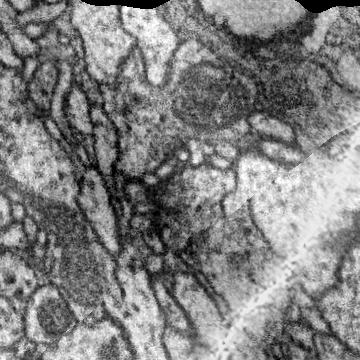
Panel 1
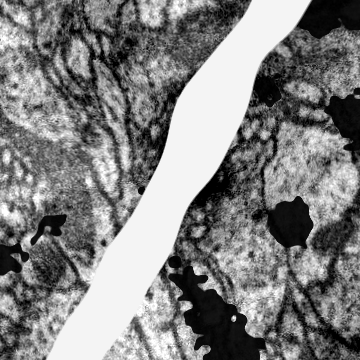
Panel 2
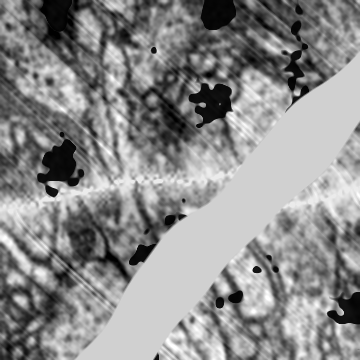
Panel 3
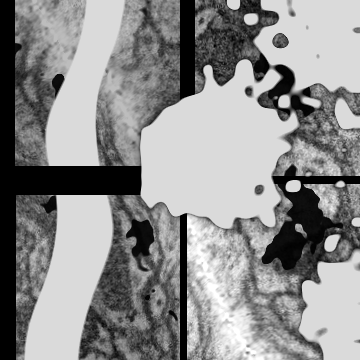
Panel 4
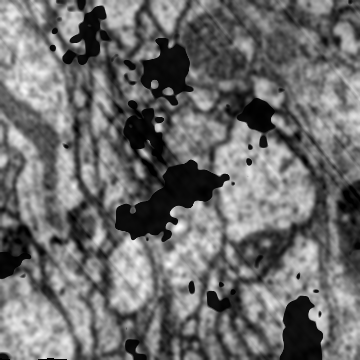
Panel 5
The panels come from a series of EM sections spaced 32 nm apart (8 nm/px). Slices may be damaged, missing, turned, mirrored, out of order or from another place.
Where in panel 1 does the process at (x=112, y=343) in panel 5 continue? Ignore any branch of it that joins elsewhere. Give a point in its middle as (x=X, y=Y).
(x=179, y=346)

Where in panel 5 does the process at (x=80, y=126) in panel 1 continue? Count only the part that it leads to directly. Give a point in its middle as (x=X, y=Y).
(x=70, y=21)

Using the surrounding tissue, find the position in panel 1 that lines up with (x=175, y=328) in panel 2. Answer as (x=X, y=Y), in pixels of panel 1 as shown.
(x=163, y=342)

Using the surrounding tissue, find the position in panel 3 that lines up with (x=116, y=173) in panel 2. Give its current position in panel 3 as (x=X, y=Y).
(x=112, y=138)

